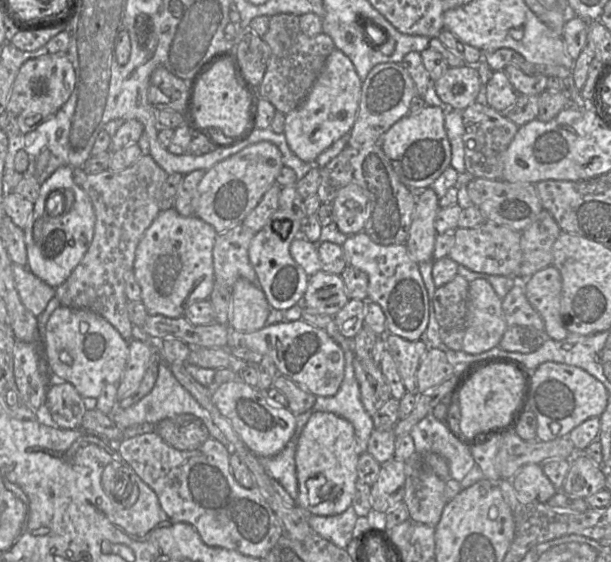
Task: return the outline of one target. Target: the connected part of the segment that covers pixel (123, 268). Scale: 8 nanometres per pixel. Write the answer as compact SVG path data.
M143 154L133 165L123 170L105 170L86 174L74 169L74 180L89 196L94 208L96 222L92 242L70 276L55 288L54 298L60 305L86 309L106 319L126 340L132 338L133 324L129 318L125 296L125 278L132 273L135 252L143 234L162 211L173 208L177 188L183 177L181 173L168 174L148 154Z

